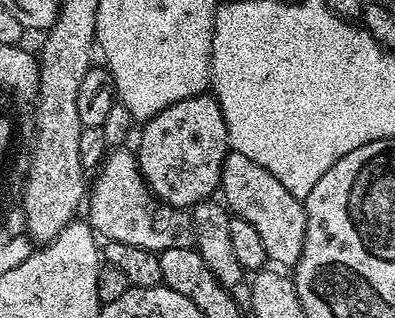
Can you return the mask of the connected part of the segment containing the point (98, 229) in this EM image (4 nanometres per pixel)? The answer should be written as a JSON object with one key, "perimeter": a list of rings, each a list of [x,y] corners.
{"perimeter":[[[116,148],[104,159],[96,178],[91,179],[90,193],[86,198],[86,215],[93,231],[101,239],[122,244],[134,244],[138,248],[162,251],[174,248],[174,240],[182,238],[186,228],[194,228],[191,217],[183,209],[158,204],[148,183],[144,181],[136,155],[131,149]]]}

